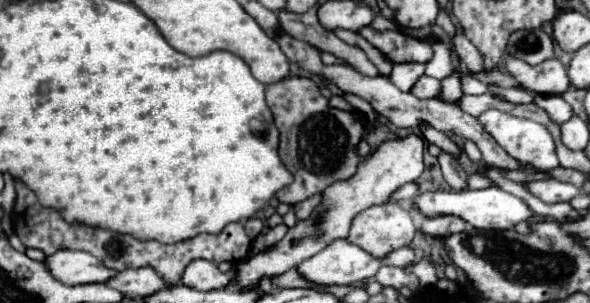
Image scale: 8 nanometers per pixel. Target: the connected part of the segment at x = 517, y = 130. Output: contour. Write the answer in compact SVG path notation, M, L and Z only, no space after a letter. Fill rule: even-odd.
M488 110L484 114L478 116L480 124L484 124L484 130L514 158L514 160L520 160L520 164L524 166L532 166L534 170L552 170L552 168L558 168L560 162L556 158L556 150L554 150L554 140L550 136L550 132L532 122L532 120L526 120L526 118L516 118L516 116L510 116L506 112L500 112L500 110Z

